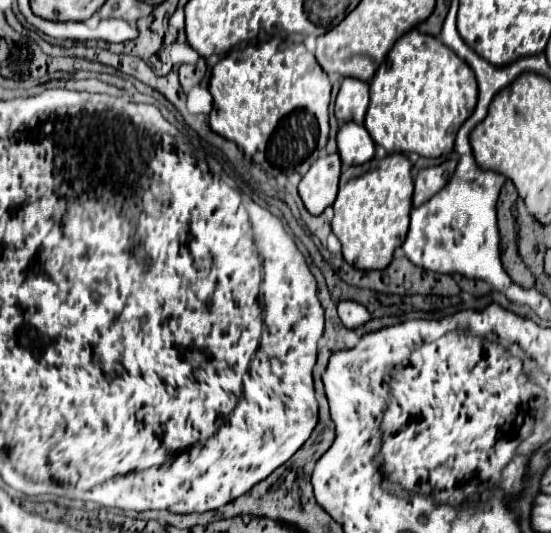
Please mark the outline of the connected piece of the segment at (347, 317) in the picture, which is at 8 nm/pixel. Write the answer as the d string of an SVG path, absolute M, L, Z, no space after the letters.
M340 301L338 303L338 317L346 329L356 329L356 327L362 327L370 321L370 313L366 311L366 307L356 301Z

